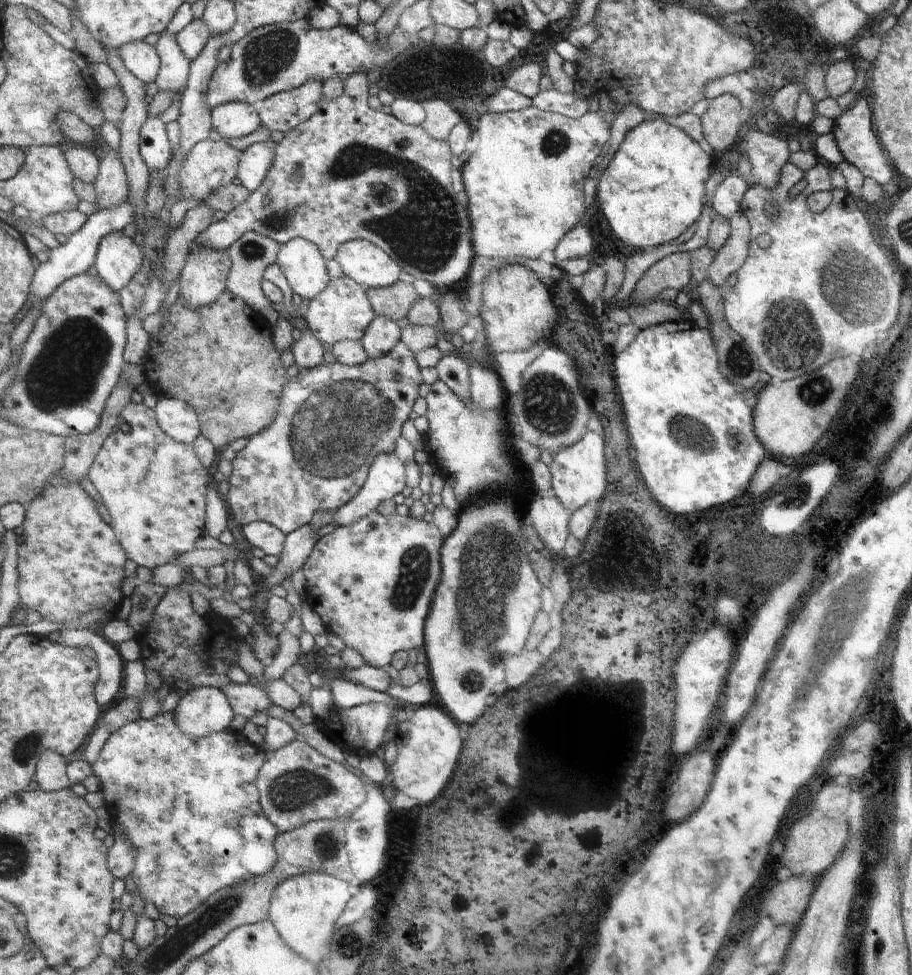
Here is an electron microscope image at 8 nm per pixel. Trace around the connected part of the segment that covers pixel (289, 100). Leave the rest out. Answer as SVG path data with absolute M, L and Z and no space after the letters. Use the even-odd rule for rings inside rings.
M308 80L299 88L274 94L254 107L265 127L288 133L319 112L323 95L323 83Z

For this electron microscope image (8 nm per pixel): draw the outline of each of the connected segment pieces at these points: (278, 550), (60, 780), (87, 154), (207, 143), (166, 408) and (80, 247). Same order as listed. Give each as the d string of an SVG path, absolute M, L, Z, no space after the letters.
M259 520L242 525L241 530L246 540L253 547L263 550L266 555L279 556L285 548L287 535L267 521Z
M43 752L43 756L37 763L34 780L40 788L53 792L69 788L71 782L67 778L67 764L70 759L57 754L57 752Z
M68 142L65 147L65 156L76 178L81 178L89 184L97 182L97 176L101 172L101 162L92 147Z
M223 138L216 142L205 139L195 145L183 164L183 172L179 176L183 182L183 192L176 200L181 201L192 197L203 203L215 190L229 186L239 176L239 169L240 154L237 154L235 147L231 147Z
M162 397L154 409L161 428L177 441L194 444L202 434L199 414L188 402Z
M131 201L113 206L103 212L97 212L95 216L88 218L85 226L80 228L79 232L70 236L64 245L51 251L49 262L40 263L36 267L36 276L33 277L32 292L29 294L28 300L35 305L41 305L59 288L60 283L87 272L97 260L96 244L107 234L111 234L111 231L123 230L131 222L135 223L135 206L131 204Z

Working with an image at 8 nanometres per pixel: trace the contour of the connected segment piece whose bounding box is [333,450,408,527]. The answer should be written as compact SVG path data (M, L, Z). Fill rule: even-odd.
M387 452L387 454L381 454L380 457L376 458L373 462L371 473L369 474L368 481L366 482L361 492L345 506L340 507L335 512L335 518L333 522L336 526L351 526L353 522L365 518L371 511L376 511L379 508L379 504L384 500L393 498L397 494L407 493L407 466L395 455L393 452Z

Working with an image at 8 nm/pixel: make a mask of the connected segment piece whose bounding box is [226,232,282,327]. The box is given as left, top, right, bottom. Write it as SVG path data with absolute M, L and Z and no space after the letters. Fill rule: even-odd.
M248 232L239 238L235 244L232 244L227 250L227 254L233 260L232 273L229 274L228 290L236 294L239 298L243 298L249 306L253 306L257 312L261 313L266 322L271 326L279 326L281 316L279 312L273 309L273 302L267 298L265 290L263 290L263 270L269 264L277 262L282 245L275 242L273 238L259 232Z

